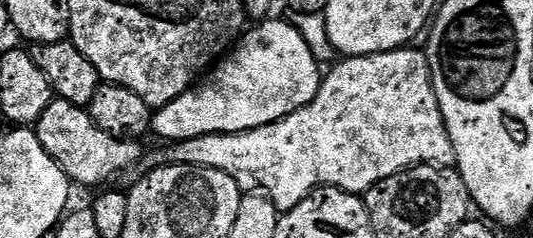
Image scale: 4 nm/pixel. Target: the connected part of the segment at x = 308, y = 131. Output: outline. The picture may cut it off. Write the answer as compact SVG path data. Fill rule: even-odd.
M402 48L358 58L346 57L332 67L334 70L330 74L328 71L322 77L315 100L291 112L291 116L283 116L283 120L238 134L208 134L188 138L185 142L170 145L165 148L169 150L161 150L158 154L146 153L144 165L147 164L149 168L162 164L206 166L227 172L227 176L231 176L231 180L235 180L237 187L245 194L262 194L264 198L270 198L278 212L295 208L320 186L337 186L349 194L361 196L375 184L411 166L428 164L452 167L453 145L445 127L443 112L439 108L439 100L435 96L429 60L424 49L413 49Z

